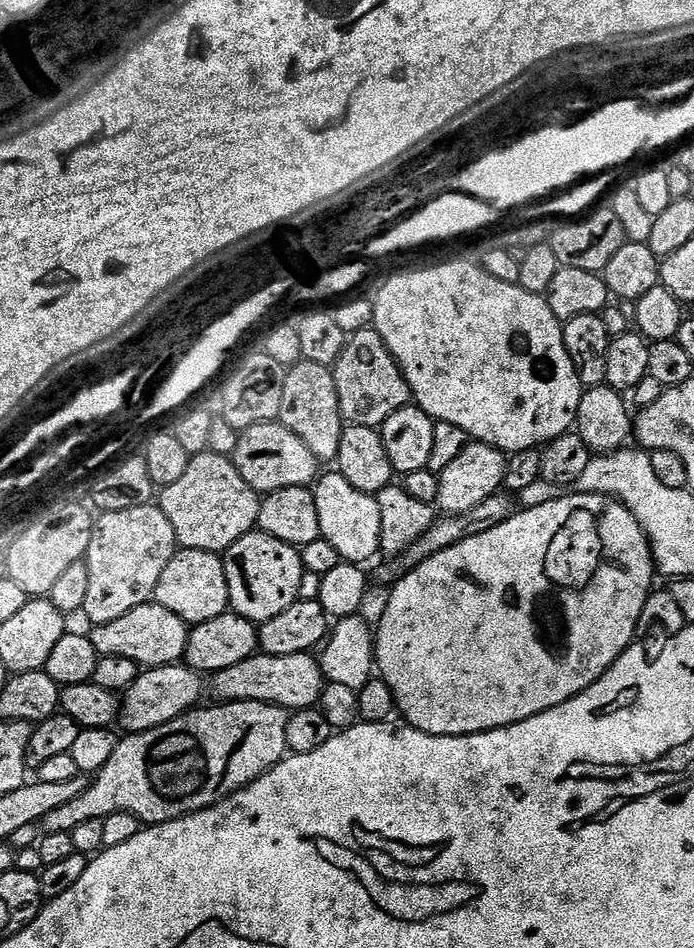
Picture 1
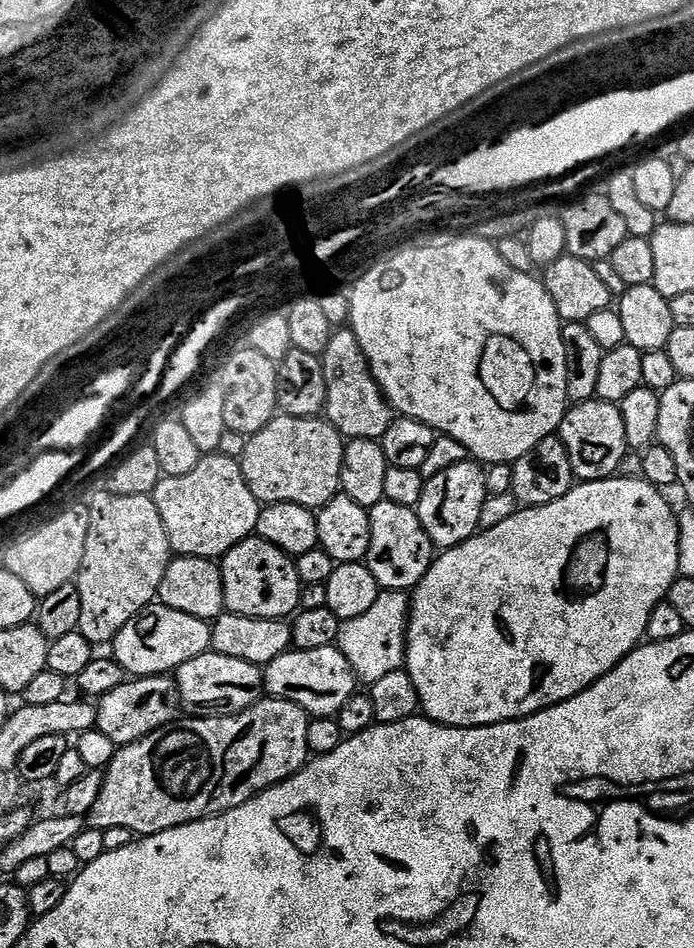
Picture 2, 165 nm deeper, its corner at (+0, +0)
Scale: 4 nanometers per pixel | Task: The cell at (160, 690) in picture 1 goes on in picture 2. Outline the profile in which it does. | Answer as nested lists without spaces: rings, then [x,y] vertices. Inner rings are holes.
[[[211,650],[198,658],[190,658],[174,673],[181,705],[196,716],[233,716],[254,706],[265,695],[264,670],[259,664],[244,662],[242,658],[227,657]]]

